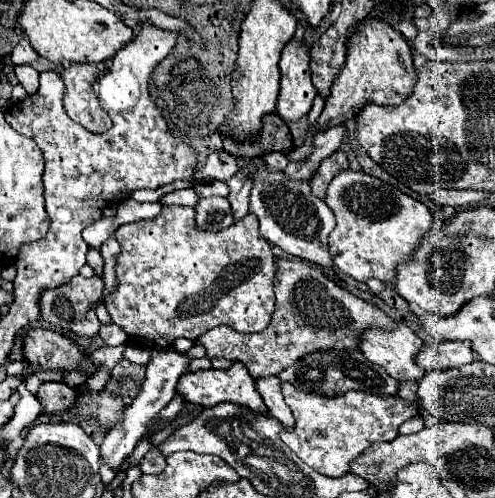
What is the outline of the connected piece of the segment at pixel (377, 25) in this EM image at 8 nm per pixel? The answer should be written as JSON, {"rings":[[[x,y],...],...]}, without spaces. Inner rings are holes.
{"rings":[[[364,20],[348,42],[346,64],[338,80],[334,80],[330,100],[326,100],[326,108],[318,118],[318,128],[326,130],[334,124],[354,118],[366,104],[400,106],[414,92],[416,80],[418,76],[412,60],[412,48],[404,36],[390,28],[390,24],[382,24],[382,20]]]}

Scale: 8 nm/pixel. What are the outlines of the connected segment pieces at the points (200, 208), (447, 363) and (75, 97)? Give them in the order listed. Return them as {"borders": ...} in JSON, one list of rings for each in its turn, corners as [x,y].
{"borders":[[[[202,198],[200,204],[196,204],[196,224],[202,230],[222,230],[234,224],[234,212],[228,202],[228,198]]],[[[432,342],[424,346],[424,352],[418,354],[418,366],[426,371],[460,368],[474,362],[474,352],[466,342]]],[[[70,64],[62,70],[62,78],[66,80],[66,96],[64,96],[64,108],[66,112],[72,116],[74,122],[78,122],[80,126],[86,126],[90,132],[106,132],[106,128],[110,128],[110,116],[106,112],[102,112],[94,92],[90,92],[92,88],[92,80],[96,80],[98,74],[102,74],[104,64]]]]}

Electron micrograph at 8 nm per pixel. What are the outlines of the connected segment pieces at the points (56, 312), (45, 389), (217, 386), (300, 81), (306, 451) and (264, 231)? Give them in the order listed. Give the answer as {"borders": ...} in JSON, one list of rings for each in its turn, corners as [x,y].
{"borders":[[[[74,276],[74,280],[70,280],[70,284],[64,284],[62,288],[56,288],[56,290],[46,290],[42,294],[42,318],[76,336],[92,338],[100,330],[100,322],[96,318],[94,308],[102,298],[102,288],[104,288],[104,282],[100,276],[92,276],[92,278]]],[[[46,382],[38,388],[36,396],[42,402],[44,414],[60,414],[66,410],[66,404],[70,404],[70,400],[74,398],[74,390],[66,384]]],[[[232,364],[230,370],[206,370],[206,372],[186,372],[180,376],[180,382],[178,382],[178,388],[176,388],[184,398],[186,402],[192,402],[192,404],[198,404],[198,406],[216,406],[220,402],[232,402],[232,404],[240,404],[244,408],[250,408],[252,412],[258,412],[258,414],[268,414],[268,408],[262,400],[262,396],[258,396],[258,390],[256,390],[256,382],[254,378],[246,372],[246,368],[242,368],[242,364]]],[[[290,40],[286,44],[286,50],[282,50],[282,78],[276,112],[286,122],[298,122],[302,116],[306,116],[316,98],[316,88],[310,78],[308,62],[308,48],[296,40]]],[[[282,384],[282,392],[296,418],[296,430],[284,432],[282,442],[300,460],[324,476],[346,474],[350,470],[350,460],[354,460],[364,448],[374,442],[394,440],[398,436],[398,426],[418,414],[418,408],[402,398],[382,398],[364,392],[346,392],[346,396],[326,398],[298,392],[290,384]]],[[[258,168],[252,176],[252,196],[250,212],[260,220],[260,234],[270,242],[280,246],[284,252],[298,256],[302,260],[314,262],[322,268],[334,268],[332,256],[328,252],[328,234],[334,230],[336,218],[326,202],[318,200],[306,182],[288,180],[282,172],[270,172],[268,168]]]]}

